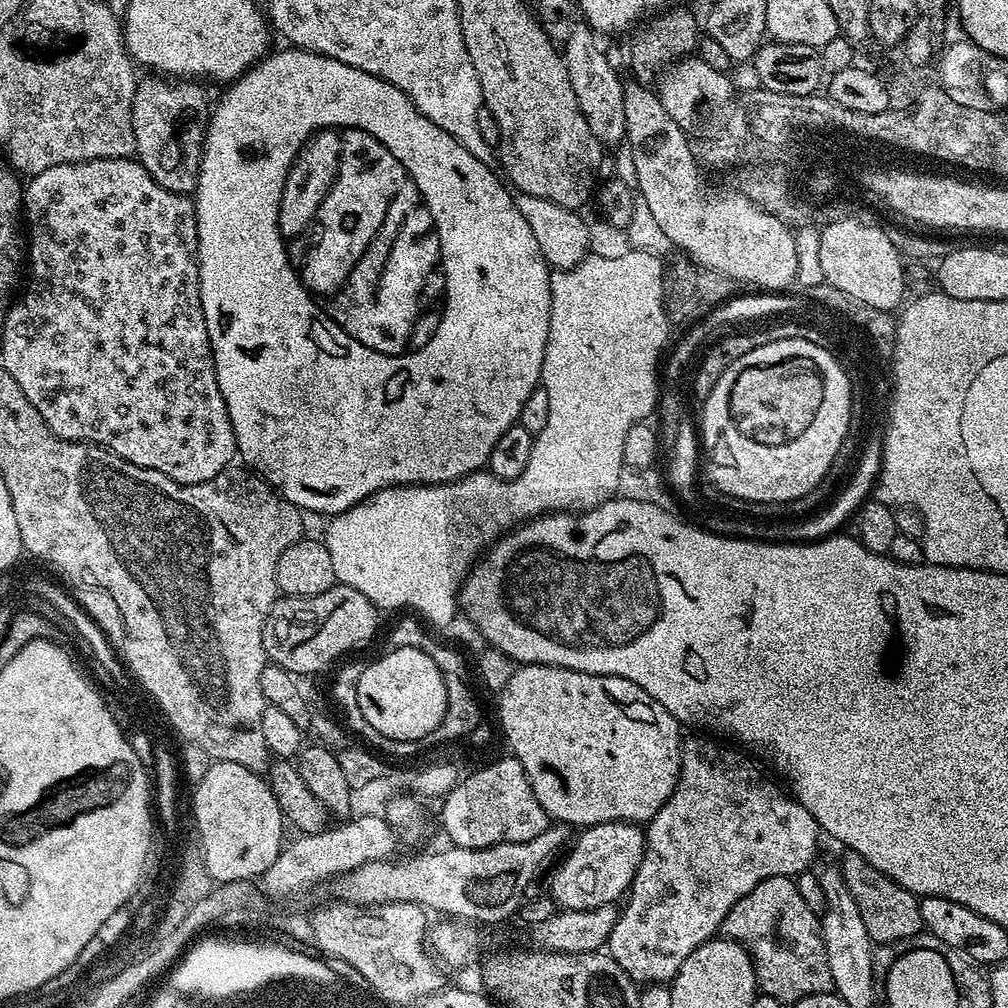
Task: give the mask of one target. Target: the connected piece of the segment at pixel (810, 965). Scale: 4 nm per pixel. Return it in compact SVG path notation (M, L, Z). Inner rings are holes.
M779 876L758 882L746 898L738 898L730 906L730 914L726 914L722 932L727 939L743 944L752 955L759 991L778 998L785 1006L794 1006L810 994L833 991L820 921L818 913L810 910L802 894L798 894L795 879Z

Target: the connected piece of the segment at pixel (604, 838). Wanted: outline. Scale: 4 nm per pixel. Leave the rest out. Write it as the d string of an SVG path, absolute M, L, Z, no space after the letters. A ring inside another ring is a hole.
M625 820L593 824L591 828L583 829L576 845L567 849L568 857L552 876L550 895L553 901L561 909L570 910L615 905L632 887L632 879L644 857L644 833L641 825L627 824Z

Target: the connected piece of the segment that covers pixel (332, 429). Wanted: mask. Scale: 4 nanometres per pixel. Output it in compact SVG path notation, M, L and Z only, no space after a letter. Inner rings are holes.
M284 46L281 52L274 52L256 61L243 76L231 81L225 87L228 89L221 94L220 101L217 104L215 101L208 118L208 133L204 135L204 153L194 193L202 314L206 318L206 330L212 347L218 390L222 390L222 398L226 402L226 410L234 426L239 459L244 459L245 461L241 461L251 471L267 482L270 487L275 488L283 499L288 500L296 508L305 513L321 512L324 518L331 518L340 512L350 510L350 506L362 502L370 494L383 488L393 488L399 484L445 484L461 480L471 472L479 472L487 465L490 454L494 450L494 442L498 442L498 438L502 438L502 434L506 434L506 430L510 430L510 426L523 417L520 415L523 414L532 391L535 388L537 391L540 384L542 362L546 354L546 338L550 330L552 277L549 266L544 261L542 250L538 250L538 242L530 231L526 218L522 218L516 205L515 195L506 187L505 181L499 175L496 177L489 165L478 162L478 158L474 158L474 154L470 154L470 150L466 150L462 142L450 138L446 130L434 126L434 122L430 122L430 118L422 115L414 106L414 102L410 102L410 98L402 94L402 90L398 90L398 86L374 74L366 74L366 70L346 66L346 62L338 62L334 58L317 52L307 52L304 48Z

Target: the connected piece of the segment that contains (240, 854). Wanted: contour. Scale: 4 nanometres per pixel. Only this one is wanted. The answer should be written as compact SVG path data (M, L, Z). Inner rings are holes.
M218 760L209 763L206 774L195 781L192 792L191 819L201 835L201 850L204 852L204 866L217 885L238 882L239 880L255 881L263 877L264 872L276 861L285 847L284 828L286 821L278 802L272 793L272 785L259 772L246 770L238 762Z

